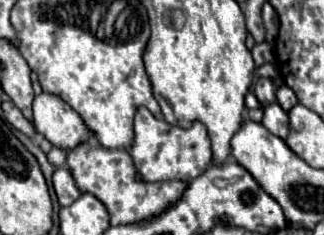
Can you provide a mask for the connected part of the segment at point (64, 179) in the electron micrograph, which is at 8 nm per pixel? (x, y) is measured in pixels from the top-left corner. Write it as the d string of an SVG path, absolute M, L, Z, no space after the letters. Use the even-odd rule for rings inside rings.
M67 165L55 169L55 173L53 173L53 187L55 187L55 193L57 193L57 199L59 199L61 207L71 205L81 195L81 191L77 189L75 179L73 179L73 175L71 175Z

